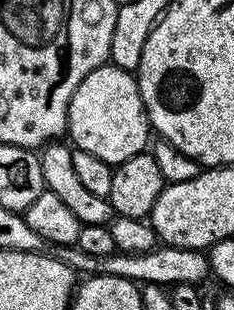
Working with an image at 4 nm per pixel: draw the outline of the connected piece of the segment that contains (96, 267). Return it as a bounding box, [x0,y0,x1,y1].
[55,245,210,288]

